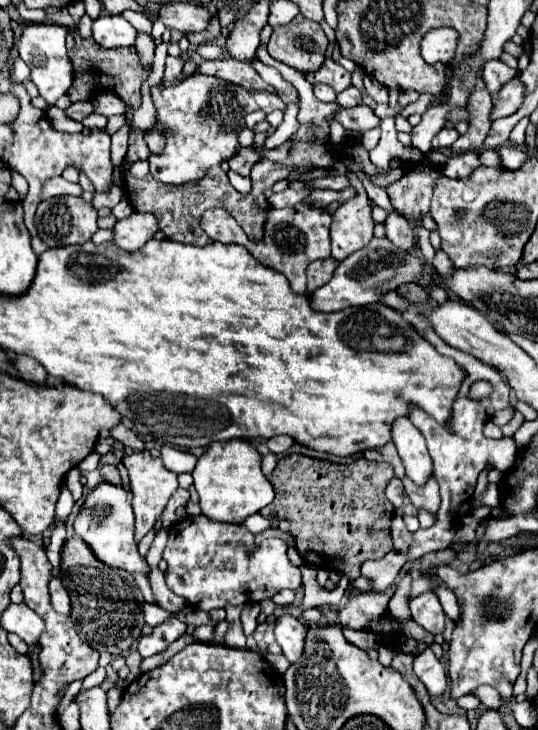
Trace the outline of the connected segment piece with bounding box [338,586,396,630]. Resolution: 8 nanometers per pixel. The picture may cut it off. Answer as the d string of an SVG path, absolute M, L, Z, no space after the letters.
M396 586L388 588L382 594L362 592L344 606L344 612L338 612L338 622L342 626L350 626L354 630L368 630L372 622L378 622L388 612L388 602L394 596Z

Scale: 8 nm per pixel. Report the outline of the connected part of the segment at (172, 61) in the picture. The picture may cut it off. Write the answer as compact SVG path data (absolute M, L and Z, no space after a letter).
M168 56L166 58L166 78L176 78L180 72L182 72L182 66L184 66L184 60L178 56L178 58L172 58Z

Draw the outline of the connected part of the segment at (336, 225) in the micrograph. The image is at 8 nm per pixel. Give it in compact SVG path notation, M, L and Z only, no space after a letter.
M352 168L346 170L346 176L348 176L350 184L358 190L358 196L344 202L332 214L332 226L330 226L332 254L330 256L336 262L344 260L352 252L366 246L366 242L370 242L370 238L374 236L374 222L370 216L372 208L368 204L364 186Z

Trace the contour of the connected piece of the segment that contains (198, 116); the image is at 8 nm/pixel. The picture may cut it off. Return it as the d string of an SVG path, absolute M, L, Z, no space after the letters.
M194 74L186 80L182 80L178 86L172 86L172 88L152 88L152 100L154 100L154 106L156 106L156 114L158 114L158 126L154 130L160 130L164 136L166 136L166 148L164 148L164 154L162 156L150 156L150 174L154 178L158 178L160 182L164 184L186 184L186 182L196 182L200 180L206 170L210 166L216 166L220 162L226 162L230 160L236 150L238 150L238 132L242 130L242 122L244 122L244 116L250 114L252 110L258 110L262 106L268 104L268 112L274 112L274 110L286 110L286 104L280 100L278 94L272 94L264 90L242 90L240 86L230 86L228 82L218 82L218 78L210 78L210 76L200 76L200 74Z

